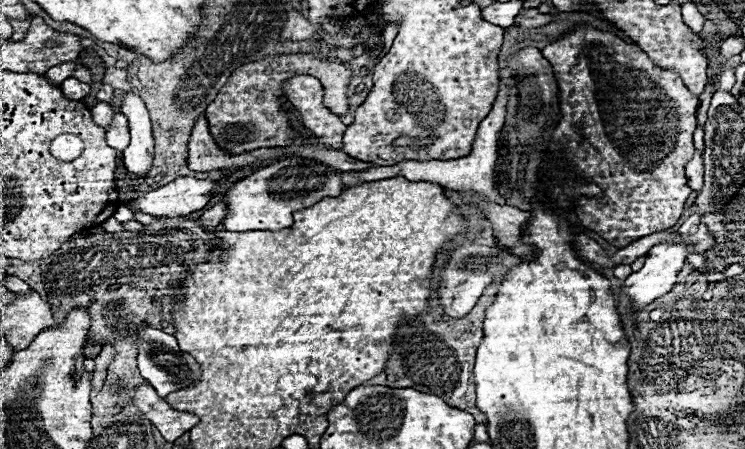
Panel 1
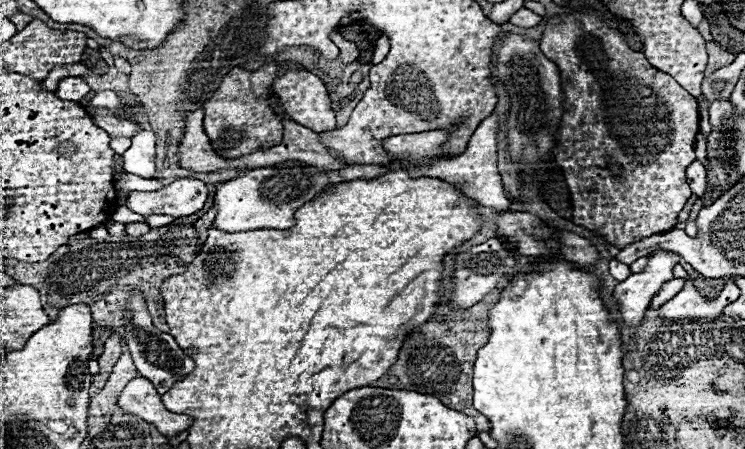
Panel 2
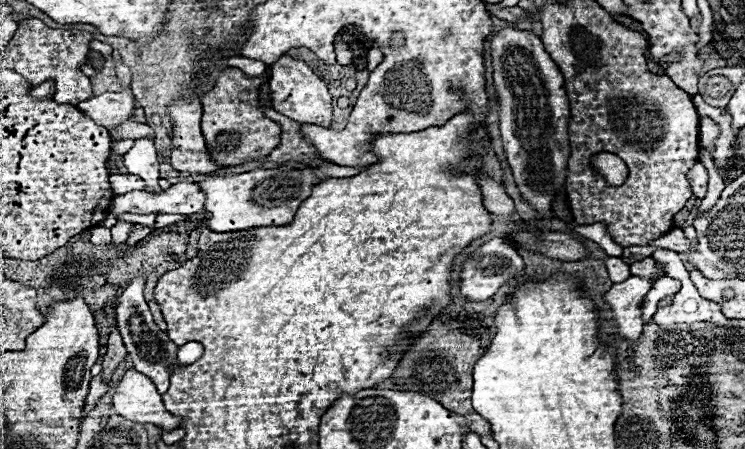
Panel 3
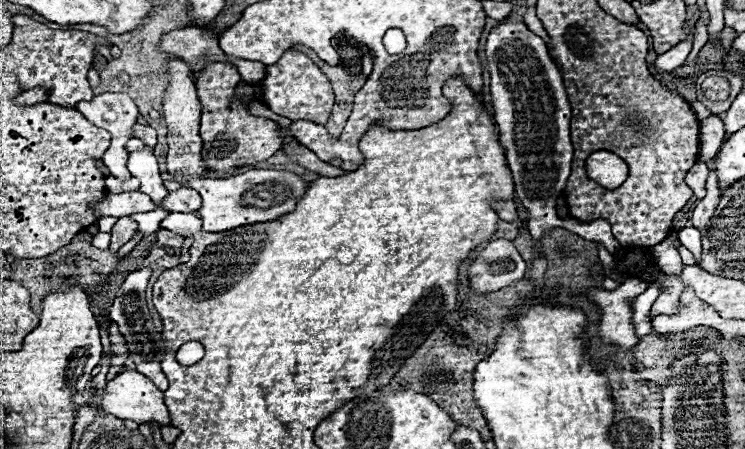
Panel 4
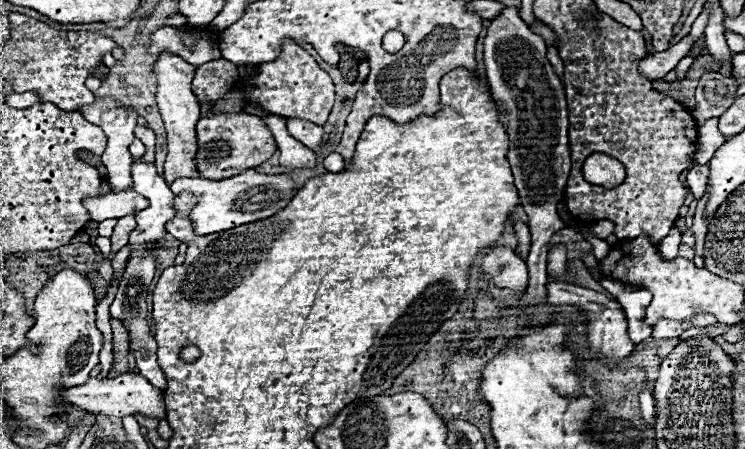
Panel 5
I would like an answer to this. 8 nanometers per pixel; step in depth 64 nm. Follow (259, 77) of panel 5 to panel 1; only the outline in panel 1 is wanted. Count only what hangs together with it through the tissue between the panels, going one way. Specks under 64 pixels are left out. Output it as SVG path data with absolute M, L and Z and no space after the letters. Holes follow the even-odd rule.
M308 74L294 76L284 84L284 96L300 112L302 122L330 150L340 150L346 126L322 106L322 84Z

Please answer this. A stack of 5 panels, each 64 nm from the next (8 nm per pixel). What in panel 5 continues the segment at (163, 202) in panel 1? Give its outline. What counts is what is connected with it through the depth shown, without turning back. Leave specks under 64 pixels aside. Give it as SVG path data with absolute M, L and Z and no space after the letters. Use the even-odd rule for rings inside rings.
M124 190L124 192L108 192L98 198L84 198L82 204L86 206L94 222L102 222L106 218L132 216L144 210L144 206L148 206L148 200L136 194L134 190ZM178 194L178 196L174 196L172 206L178 212L190 212L192 206L196 206L196 198L192 198L192 194Z

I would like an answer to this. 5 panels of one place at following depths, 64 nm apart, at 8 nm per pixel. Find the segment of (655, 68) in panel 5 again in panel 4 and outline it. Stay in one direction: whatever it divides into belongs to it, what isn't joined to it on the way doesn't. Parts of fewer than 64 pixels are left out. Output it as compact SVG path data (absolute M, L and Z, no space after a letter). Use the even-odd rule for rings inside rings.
M693 29L686 39L686 42L680 42L680 44L674 46L672 50L668 50L666 54L660 54L660 56L656 58L656 62L654 62L656 70L658 70L658 72L672 72L674 68L682 66L692 49L695 34L696 29Z

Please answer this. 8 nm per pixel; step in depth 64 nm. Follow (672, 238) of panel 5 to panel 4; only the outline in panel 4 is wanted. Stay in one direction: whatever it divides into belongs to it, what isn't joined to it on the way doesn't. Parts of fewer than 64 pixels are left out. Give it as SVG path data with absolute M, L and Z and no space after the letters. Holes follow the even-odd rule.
M664 240L664 242L656 244L656 246L652 246L650 252L652 252L656 264L664 268L664 272L668 272L668 274L680 274L680 270L682 270L680 254L678 254L678 248L672 246L670 240Z

